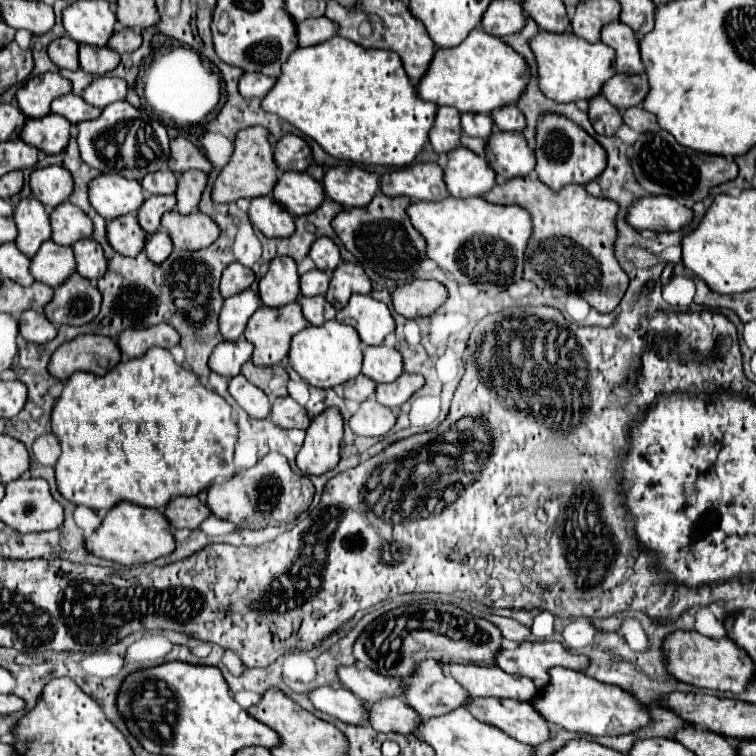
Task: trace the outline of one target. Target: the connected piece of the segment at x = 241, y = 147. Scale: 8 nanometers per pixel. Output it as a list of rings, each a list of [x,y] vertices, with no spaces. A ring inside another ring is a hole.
[[[248,127],[242,129],[236,135],[236,147],[230,157],[230,163],[220,171],[214,189],[212,199],[216,203],[232,203],[242,197],[254,199],[270,195],[278,181],[278,167],[274,163],[274,147],[270,143],[270,131],[264,127]]]

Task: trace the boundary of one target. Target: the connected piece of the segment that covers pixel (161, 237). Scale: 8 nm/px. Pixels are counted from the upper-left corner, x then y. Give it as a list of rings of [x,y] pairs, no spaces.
[[[160,229],[160,233],[154,233],[148,241],[146,241],[146,247],[144,247],[144,253],[148,255],[148,259],[152,263],[164,263],[174,251],[174,245],[168,237],[168,233],[164,229]]]

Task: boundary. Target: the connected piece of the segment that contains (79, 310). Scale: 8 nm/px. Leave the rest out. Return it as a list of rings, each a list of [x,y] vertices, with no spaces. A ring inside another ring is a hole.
[[[74,273],[54,291],[54,299],[44,307],[44,315],[54,325],[84,325],[98,315],[100,301],[92,281]]]

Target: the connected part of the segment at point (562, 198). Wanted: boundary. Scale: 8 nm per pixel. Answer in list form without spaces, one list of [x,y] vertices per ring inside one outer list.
[[[536,175],[516,177],[504,185],[496,185],[492,193],[486,193],[486,201],[520,205],[532,215],[534,229],[526,247],[524,279],[536,283],[540,289],[550,289],[554,297],[574,293],[600,313],[610,313],[618,307],[630,279],[614,255],[618,237],[618,205],[614,201],[592,197],[582,185],[568,185],[568,189],[554,193]]]

